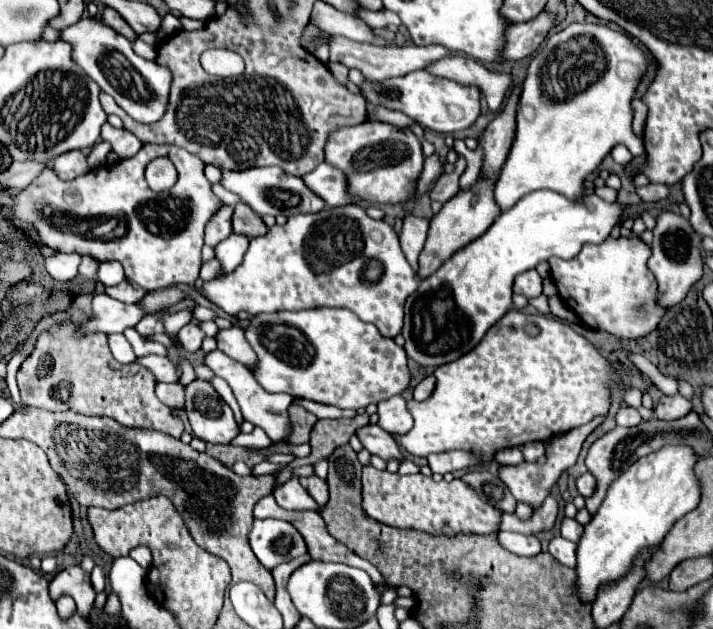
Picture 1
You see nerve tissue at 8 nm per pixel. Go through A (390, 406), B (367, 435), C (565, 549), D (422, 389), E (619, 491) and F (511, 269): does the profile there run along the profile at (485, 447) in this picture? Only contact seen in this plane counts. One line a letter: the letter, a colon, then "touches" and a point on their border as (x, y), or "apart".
A: touches (412, 421)
B: touches (397, 444)
C: apart
D: touches (431, 392)
E: apart
F: touches (480, 341)

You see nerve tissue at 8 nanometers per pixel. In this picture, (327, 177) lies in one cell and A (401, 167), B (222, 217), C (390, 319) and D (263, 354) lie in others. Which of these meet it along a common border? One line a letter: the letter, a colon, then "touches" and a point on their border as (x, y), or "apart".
A: touches (344, 178)
B: apart
C: touches (342, 205)
D: apart

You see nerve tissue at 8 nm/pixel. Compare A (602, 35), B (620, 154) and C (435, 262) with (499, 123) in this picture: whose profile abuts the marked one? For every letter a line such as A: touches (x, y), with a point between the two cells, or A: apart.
A: touches (513, 136)
B: apart
C: touches (486, 179)

